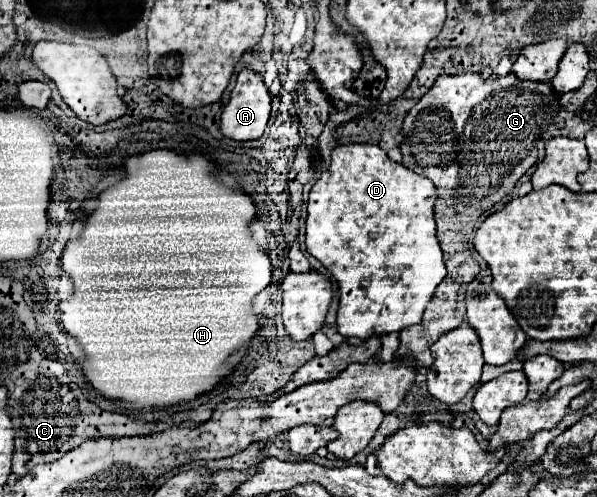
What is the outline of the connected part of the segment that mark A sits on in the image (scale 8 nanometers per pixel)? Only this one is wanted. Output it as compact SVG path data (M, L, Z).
M243 69L237 75L237 83L235 83L235 89L231 91L231 99L223 109L219 129L227 139L253 141L263 135L267 121L269 121L269 113L271 113L271 95L269 95L263 79L257 73L253 73L251 69Z

